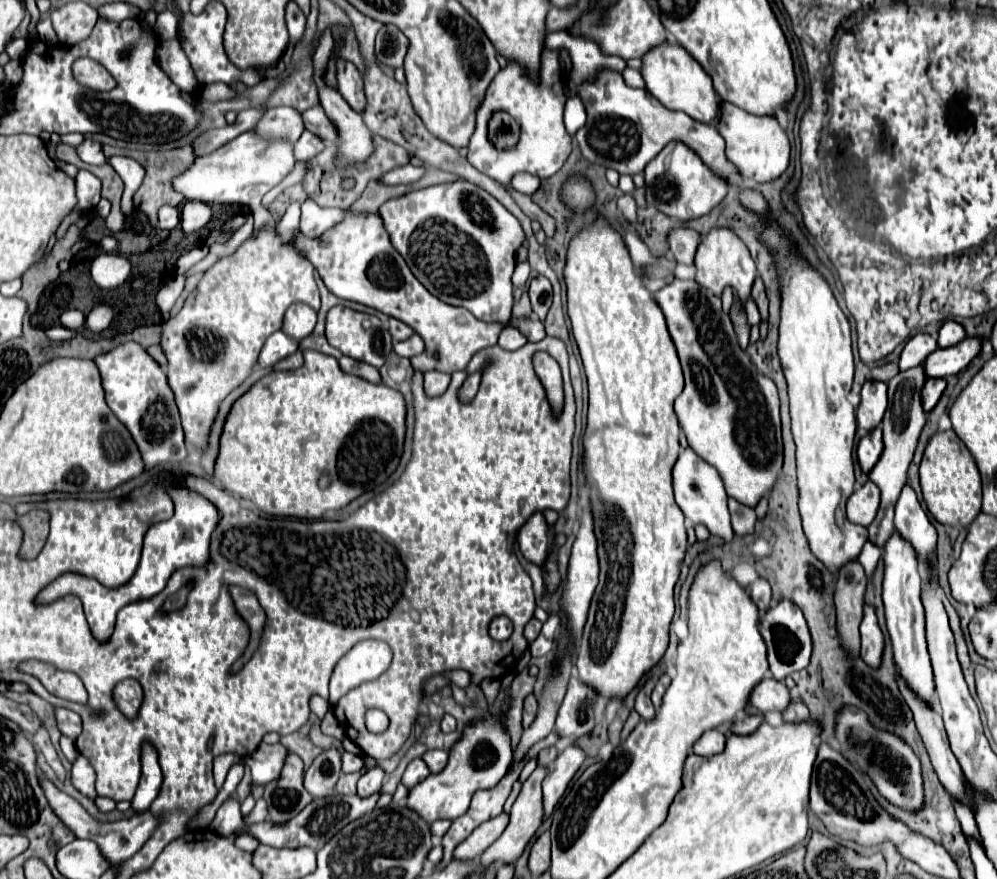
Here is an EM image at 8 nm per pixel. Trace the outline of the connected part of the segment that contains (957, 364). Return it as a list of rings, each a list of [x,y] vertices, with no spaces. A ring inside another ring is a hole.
[[[965,338],[951,348],[939,348],[925,360],[925,374],[929,378],[947,378],[959,374],[981,352],[981,338]]]

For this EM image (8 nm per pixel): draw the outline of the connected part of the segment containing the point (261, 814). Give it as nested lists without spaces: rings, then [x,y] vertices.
[[[259,798],[257,800],[257,804],[255,804],[255,808],[253,808],[253,812],[245,818],[245,822],[249,822],[249,824],[253,824],[253,822],[263,822],[265,818],[267,818],[267,802],[263,800],[263,798]]]

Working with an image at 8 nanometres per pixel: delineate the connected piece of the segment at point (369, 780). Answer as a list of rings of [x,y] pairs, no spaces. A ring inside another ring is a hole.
[[[383,768],[367,770],[367,772],[359,778],[359,782],[357,782],[357,794],[359,794],[361,798],[365,798],[365,796],[371,796],[371,794],[379,792],[381,786],[383,786],[385,776],[387,776],[387,774],[385,774]]]

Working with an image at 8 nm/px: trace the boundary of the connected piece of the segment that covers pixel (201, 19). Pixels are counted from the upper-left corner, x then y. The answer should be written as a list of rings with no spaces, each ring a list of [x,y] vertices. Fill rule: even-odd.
[[[211,2],[199,16],[185,12],[181,16],[181,24],[179,24],[179,42],[183,52],[187,54],[191,68],[195,72],[197,82],[233,82],[235,74],[233,72],[241,72],[237,66],[233,66],[223,50],[223,28],[225,28],[225,20],[227,14],[223,12],[223,6],[219,2]]]

